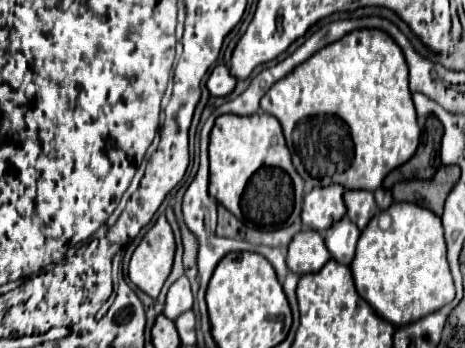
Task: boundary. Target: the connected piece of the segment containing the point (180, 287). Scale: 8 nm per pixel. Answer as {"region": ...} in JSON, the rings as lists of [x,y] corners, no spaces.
{"region":[[[182,276],[168,290],[166,304],[164,304],[164,316],[174,320],[174,318],[178,318],[178,314],[192,310],[192,306],[194,306],[194,296],[190,290],[190,282],[186,276]]]}

